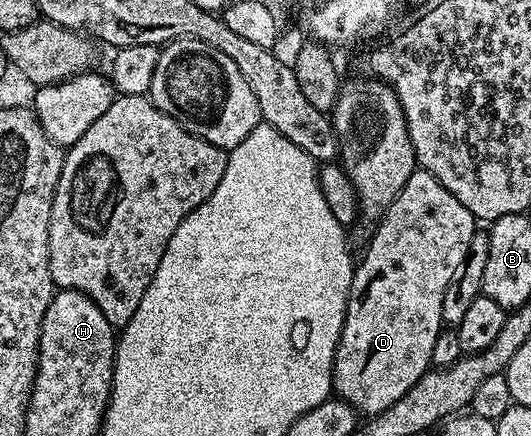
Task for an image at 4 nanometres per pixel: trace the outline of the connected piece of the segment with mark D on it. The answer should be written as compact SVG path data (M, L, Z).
M416 168L415 174L409 179L409 183L405 183L405 187L401 187L401 195L397 195L397 199L393 199L393 203L383 212L383 216L379 218L374 229L375 234L372 235L371 242L368 243L367 250L363 253L363 258L360 261L358 258L355 265L351 290L347 296L343 330L339 336L339 346L335 352L335 366L331 372L331 383L337 397L347 401L359 415L384 413L389 407L393 407L393 403L397 403L397 399L401 399L401 395L405 395L405 391L409 391L409 387L413 387L432 368L433 343L437 343L437 335L444 328L443 300L445 299L445 291L454 283L457 271L465 263L469 243L473 243L477 232L477 222L475 216L469 211L469 207L464 207L458 201L457 195L445 191L445 187L441 187L441 183L437 183L437 179L429 176L425 170Z

